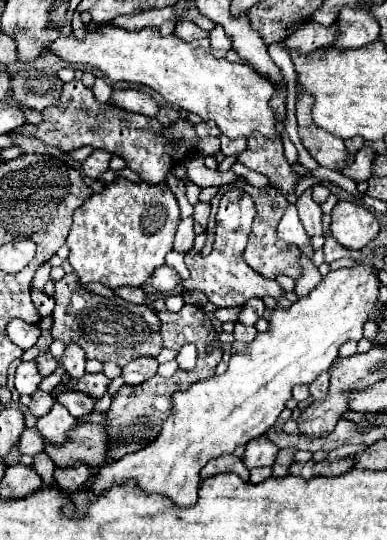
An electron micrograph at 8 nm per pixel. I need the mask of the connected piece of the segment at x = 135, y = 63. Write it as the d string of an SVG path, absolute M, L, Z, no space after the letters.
M98 23L96 27L86 27L86 35L82 39L68 35L48 43L48 51L66 63L96 67L112 83L126 81L146 85L160 93L170 107L196 113L204 121L214 121L230 139L248 137L254 131L278 139L274 129L278 119L268 107L268 101L276 93L272 83L252 71L252 67L246 67L246 63L230 63L226 59L212 57L208 39L186 43L176 35L162 37L152 27L126 31L110 23Z

